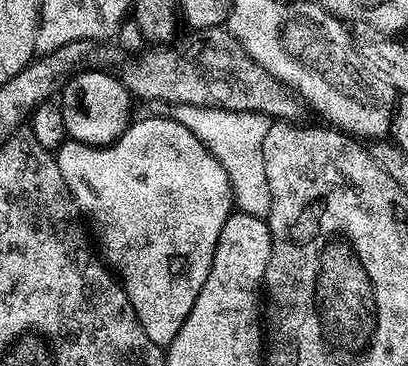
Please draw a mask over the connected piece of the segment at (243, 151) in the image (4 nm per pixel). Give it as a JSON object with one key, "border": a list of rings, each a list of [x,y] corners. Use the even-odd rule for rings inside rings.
{"border":[[[170,105],[167,106],[166,116],[182,123],[182,127],[189,129],[199,141],[207,147],[222,163],[226,175],[232,184],[232,199],[235,208],[246,215],[267,218],[270,211],[270,183],[266,179],[266,163],[262,163],[262,139],[266,139],[270,121],[260,113],[238,113],[225,109],[199,109],[193,105]]]}

